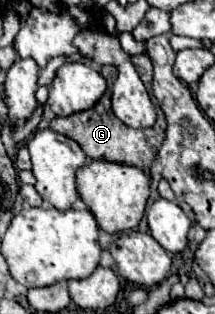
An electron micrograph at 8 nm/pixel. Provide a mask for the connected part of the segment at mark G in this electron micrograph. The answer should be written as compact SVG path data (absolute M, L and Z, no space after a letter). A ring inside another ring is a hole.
M102 66L100 74L104 76L108 88L106 88L106 94L96 102L96 106L92 106L90 110L66 116L66 118L54 118L50 122L50 128L54 132L58 132L58 134L64 134L64 136L76 140L88 158L108 160L108 162L118 162L118 164L128 164L128 166L136 166L136 168L142 168L142 170L150 170L150 166L152 166L152 162L156 158L156 152L158 152L156 146L160 146L164 142L164 138L166 138L164 112L156 106L156 124L152 128L126 126L112 112L112 104L110 104L112 86L114 86L114 80L118 78L118 68L116 66Z

